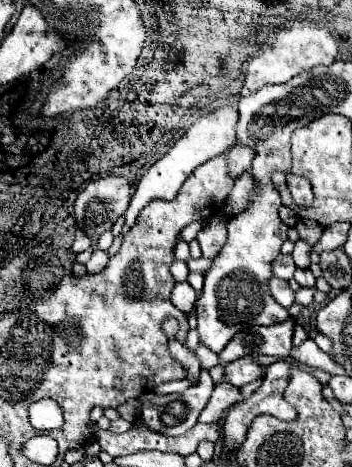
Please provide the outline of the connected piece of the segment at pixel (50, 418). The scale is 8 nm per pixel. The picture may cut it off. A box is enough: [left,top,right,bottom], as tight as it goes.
[29,399,63,431]

